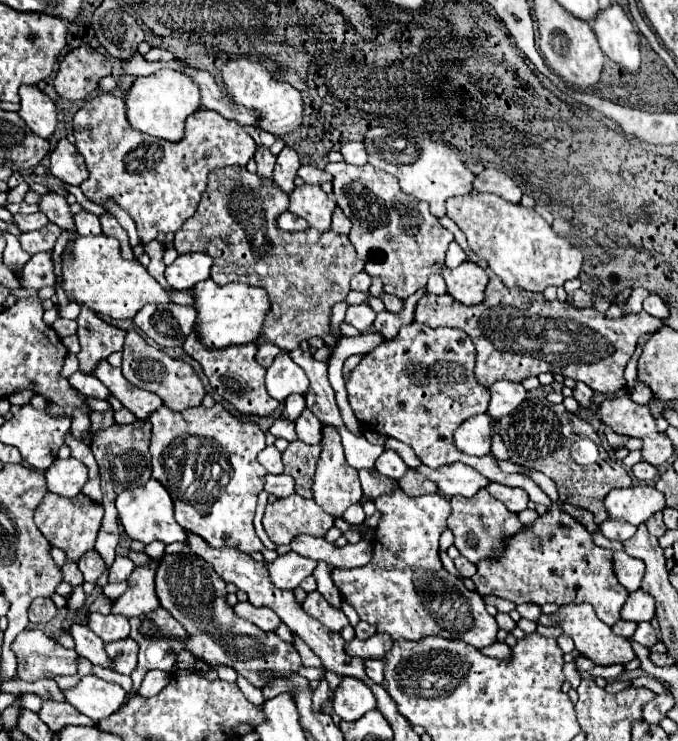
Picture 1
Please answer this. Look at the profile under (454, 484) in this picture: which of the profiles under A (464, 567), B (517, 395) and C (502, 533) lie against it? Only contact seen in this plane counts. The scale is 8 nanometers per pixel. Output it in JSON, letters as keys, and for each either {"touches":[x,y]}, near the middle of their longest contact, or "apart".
{"A":"apart","B":"apart","C":{"touches":[466,496]}}

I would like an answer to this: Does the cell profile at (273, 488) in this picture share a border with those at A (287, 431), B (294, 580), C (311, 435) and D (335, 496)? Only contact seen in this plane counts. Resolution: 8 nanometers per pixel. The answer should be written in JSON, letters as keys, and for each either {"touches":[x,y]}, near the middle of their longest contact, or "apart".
{"A":"apart","B":"apart","C":"apart","D":"apart"}

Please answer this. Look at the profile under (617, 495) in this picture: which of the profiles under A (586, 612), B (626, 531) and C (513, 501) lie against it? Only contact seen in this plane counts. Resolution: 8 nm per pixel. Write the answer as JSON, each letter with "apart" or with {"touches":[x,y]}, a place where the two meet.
{"A":"apart","B":{"touches":[622,520]},"C":"apart"}

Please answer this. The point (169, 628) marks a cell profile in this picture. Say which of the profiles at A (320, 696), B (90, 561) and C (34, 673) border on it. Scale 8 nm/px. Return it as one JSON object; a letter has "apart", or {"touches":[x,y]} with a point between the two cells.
{"A":"apart","B":"apart","C":"apart"}

